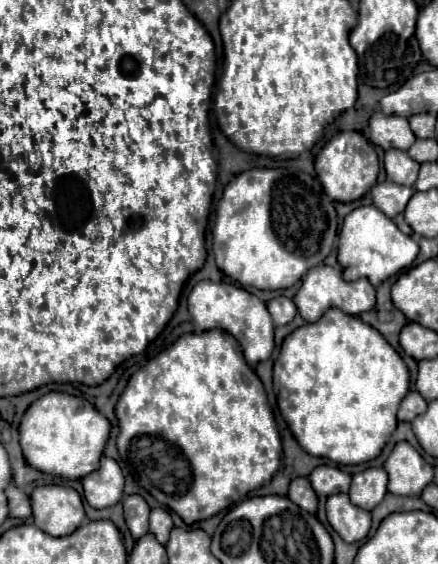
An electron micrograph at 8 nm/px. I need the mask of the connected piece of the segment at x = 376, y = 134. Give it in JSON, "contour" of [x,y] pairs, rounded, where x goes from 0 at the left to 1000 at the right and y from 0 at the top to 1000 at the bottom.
{"contour":[[[870,197],[852,200],[842,211],[842,246],[874,264],[934,264],[947,254],[947,236],[934,225],[934,215],[911,204],[879,204]]]}

